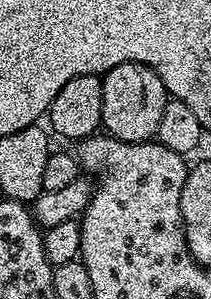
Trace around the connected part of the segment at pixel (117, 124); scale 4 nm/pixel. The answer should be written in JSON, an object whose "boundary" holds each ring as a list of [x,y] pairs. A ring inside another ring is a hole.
{"boundary":[[[134,60],[120,64],[104,73],[103,86],[103,114],[101,128],[108,135],[132,144],[144,144],[152,141],[159,130],[159,118],[163,118],[163,106],[167,93],[159,74],[146,64],[136,64]]]}

